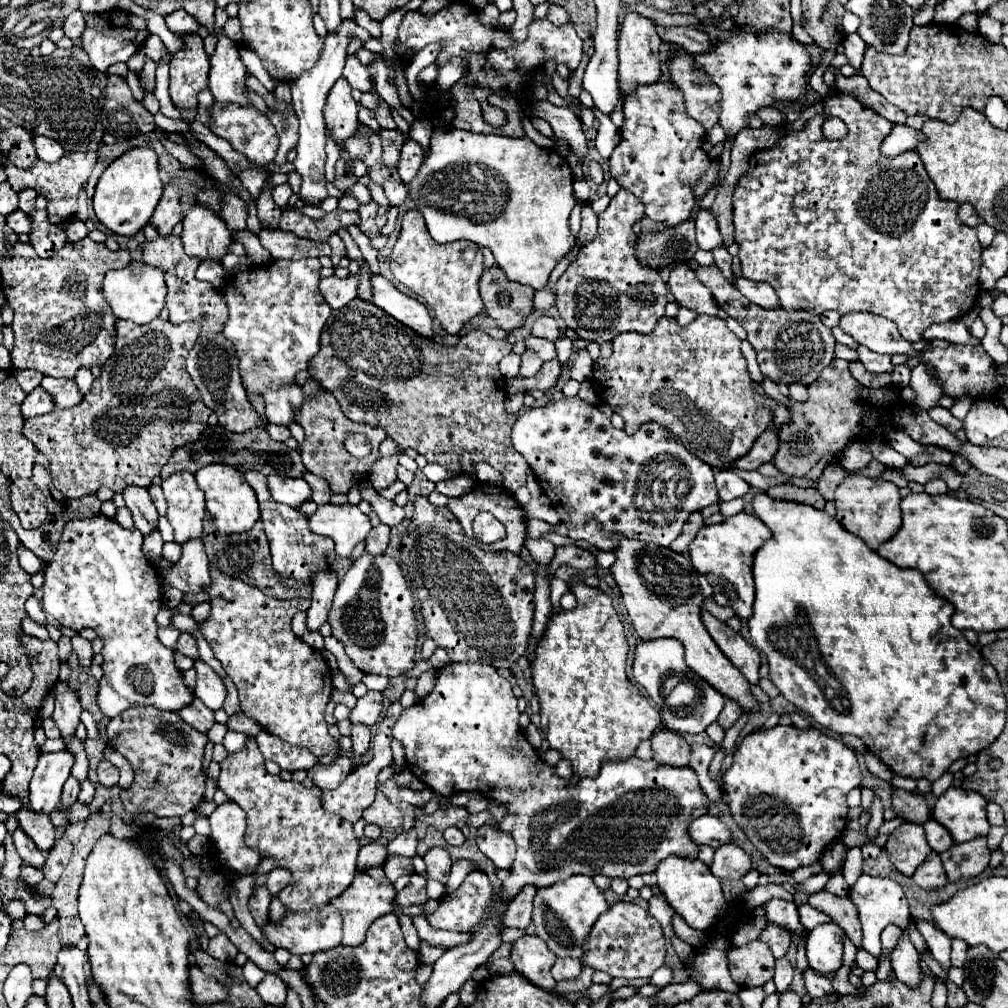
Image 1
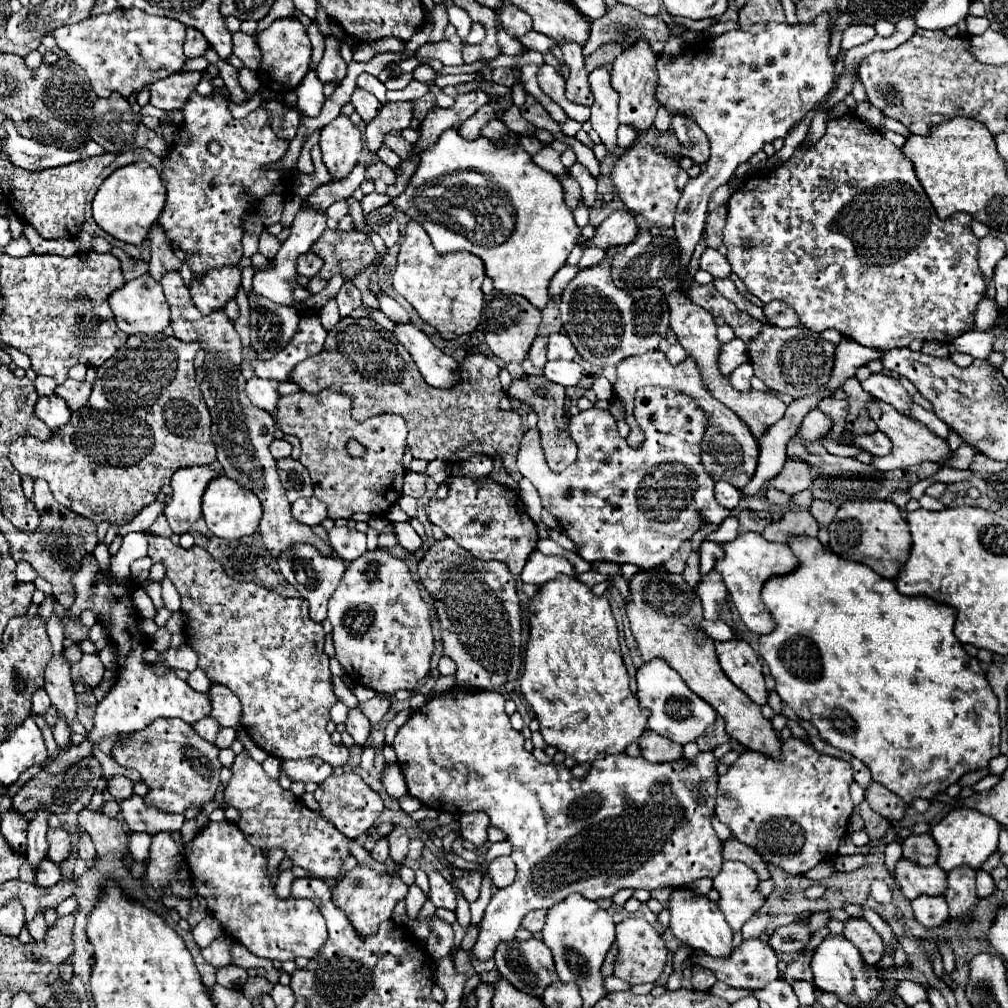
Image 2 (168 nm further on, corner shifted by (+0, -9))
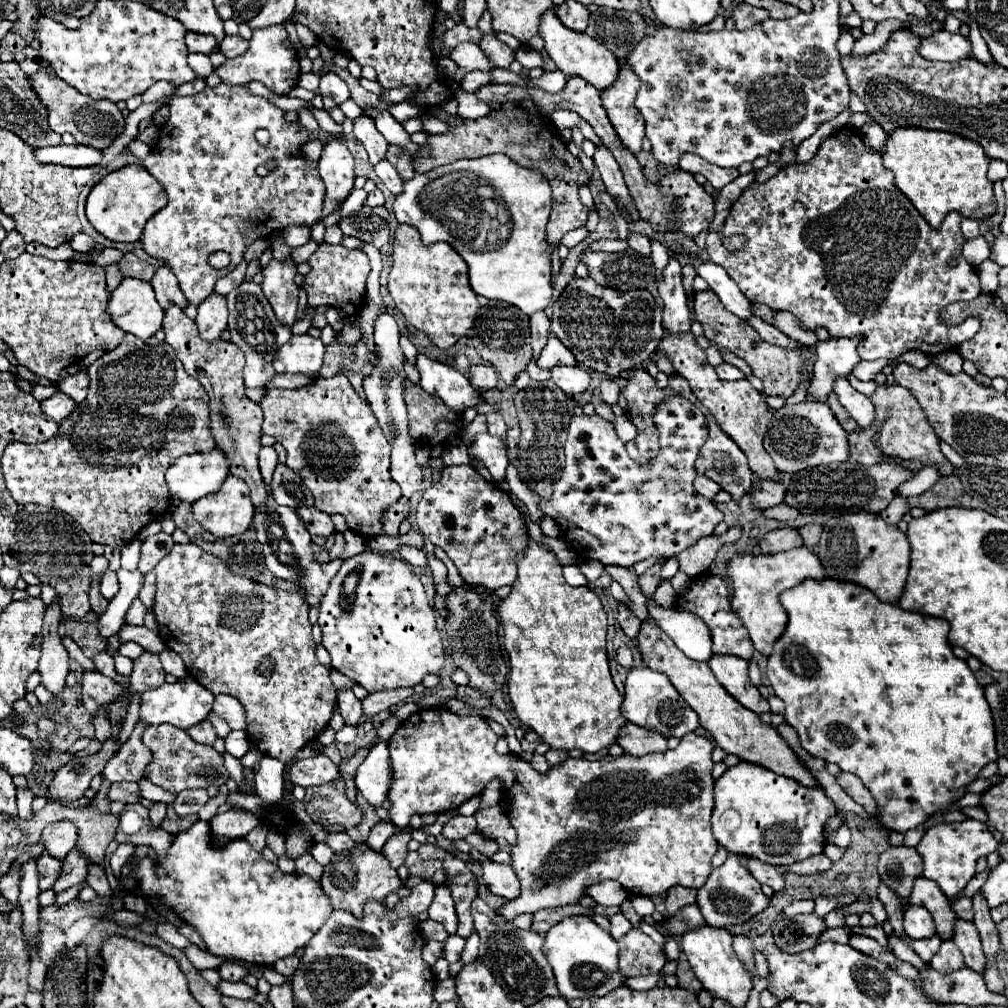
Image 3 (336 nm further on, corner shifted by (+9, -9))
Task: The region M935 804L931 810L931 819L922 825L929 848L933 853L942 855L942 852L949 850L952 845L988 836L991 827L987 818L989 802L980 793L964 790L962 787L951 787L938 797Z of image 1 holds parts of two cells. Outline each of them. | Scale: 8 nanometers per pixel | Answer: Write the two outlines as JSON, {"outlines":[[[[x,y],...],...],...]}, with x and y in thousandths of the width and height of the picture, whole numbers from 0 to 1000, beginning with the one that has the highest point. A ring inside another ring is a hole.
{"outlines":[[[[943,781],[928,798],[924,813],[940,822],[945,838],[980,829],[983,820],[979,812],[981,796],[972,787]]],[[[921,813],[915,818],[919,833],[921,834],[922,841],[926,846],[935,848],[935,845],[941,843],[945,838],[944,829],[941,829],[940,822],[935,820],[935,817],[930,817],[929,813]]]]}

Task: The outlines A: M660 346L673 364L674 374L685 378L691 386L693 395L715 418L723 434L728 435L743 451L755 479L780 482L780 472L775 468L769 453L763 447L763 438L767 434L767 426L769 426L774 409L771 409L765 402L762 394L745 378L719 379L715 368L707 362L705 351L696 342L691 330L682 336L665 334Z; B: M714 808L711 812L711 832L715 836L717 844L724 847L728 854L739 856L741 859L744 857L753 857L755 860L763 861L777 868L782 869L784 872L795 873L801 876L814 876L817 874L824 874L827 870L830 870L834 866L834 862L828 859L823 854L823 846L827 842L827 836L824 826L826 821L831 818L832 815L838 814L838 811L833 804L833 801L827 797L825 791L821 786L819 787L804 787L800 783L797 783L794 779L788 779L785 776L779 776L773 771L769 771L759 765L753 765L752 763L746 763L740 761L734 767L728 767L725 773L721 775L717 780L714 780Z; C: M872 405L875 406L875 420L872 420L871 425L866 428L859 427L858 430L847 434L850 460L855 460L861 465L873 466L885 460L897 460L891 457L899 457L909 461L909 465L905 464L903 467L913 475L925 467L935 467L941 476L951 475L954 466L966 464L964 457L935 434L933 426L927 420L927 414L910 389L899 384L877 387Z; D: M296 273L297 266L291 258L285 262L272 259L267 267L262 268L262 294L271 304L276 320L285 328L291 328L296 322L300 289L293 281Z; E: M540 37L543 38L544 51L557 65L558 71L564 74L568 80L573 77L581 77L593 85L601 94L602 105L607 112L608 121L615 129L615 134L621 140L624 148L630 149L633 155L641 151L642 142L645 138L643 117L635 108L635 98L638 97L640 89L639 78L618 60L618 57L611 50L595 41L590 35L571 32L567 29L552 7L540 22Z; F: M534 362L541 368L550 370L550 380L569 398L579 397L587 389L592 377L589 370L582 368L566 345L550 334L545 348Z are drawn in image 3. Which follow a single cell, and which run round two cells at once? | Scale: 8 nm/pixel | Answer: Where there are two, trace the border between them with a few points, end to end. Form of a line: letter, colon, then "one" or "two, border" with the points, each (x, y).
A: one
B: two, border (822, 852), (790, 862), (780, 868)
C: two, border (940, 440), (938, 448), (954, 465)
D: one
E: two, border (621, 62), (618, 68), (617, 79), (609, 88), (600, 92)
F: two, border (578, 365), (557, 365), (550, 370)

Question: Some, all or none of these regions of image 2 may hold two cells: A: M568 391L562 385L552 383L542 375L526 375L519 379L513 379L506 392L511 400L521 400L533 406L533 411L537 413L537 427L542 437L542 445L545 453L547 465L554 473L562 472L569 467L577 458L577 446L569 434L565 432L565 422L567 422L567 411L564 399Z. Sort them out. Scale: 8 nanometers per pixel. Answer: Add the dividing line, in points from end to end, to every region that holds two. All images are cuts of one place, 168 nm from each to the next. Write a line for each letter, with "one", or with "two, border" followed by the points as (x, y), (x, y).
A: one

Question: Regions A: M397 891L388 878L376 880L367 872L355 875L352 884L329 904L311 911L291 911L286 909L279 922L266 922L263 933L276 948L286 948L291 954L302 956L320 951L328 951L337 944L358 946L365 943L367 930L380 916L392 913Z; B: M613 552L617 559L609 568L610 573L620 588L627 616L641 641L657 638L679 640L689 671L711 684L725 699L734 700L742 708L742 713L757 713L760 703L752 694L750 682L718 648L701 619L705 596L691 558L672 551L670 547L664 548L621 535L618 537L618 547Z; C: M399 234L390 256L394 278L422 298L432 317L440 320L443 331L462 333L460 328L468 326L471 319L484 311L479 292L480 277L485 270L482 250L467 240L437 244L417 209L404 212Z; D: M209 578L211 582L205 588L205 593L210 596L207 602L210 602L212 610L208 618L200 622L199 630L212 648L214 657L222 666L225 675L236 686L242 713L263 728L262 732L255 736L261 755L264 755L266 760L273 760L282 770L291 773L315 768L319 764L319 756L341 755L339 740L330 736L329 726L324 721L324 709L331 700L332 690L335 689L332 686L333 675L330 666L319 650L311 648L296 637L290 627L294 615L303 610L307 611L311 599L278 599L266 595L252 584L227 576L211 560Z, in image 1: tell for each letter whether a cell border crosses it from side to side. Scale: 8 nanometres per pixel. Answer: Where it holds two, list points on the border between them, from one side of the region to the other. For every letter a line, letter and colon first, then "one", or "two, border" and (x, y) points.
A: two, border (329, 904), (340, 914), (341, 943)
B: one
C: one
D: two, border (263, 728), (265, 731), (289, 743), (306, 747), (317, 757)

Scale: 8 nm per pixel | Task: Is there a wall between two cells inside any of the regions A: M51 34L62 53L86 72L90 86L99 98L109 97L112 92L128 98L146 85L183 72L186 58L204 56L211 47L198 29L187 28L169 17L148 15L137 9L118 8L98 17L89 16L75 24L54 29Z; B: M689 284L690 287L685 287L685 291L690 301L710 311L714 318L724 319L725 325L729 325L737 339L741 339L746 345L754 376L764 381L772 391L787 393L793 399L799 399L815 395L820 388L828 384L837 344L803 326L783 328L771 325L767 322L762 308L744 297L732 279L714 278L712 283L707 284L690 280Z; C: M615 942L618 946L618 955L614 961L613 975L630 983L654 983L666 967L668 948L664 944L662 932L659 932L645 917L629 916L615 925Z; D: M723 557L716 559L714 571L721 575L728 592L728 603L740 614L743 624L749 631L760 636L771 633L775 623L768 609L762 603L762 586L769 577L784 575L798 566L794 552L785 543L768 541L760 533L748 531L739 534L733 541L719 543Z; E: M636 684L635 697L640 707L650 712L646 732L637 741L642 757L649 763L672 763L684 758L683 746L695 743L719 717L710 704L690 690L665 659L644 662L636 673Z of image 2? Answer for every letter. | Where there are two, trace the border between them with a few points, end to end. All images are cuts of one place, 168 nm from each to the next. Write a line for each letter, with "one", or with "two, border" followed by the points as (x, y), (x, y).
A: two, border (186, 27), (182, 43), (182, 51), (186, 57)
B: two, border (713, 283), (713, 286), (723, 296), (731, 300), (741, 310), (766, 322)
C: one
D: one
E: two, border (646, 728), (666, 736), (682, 746)

